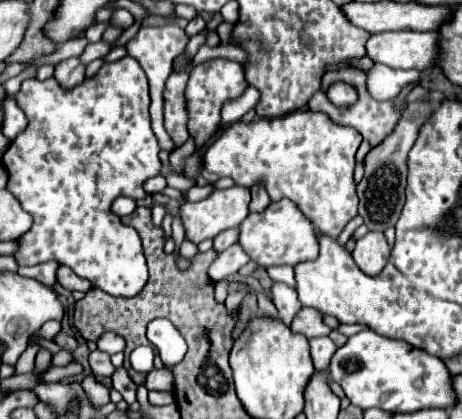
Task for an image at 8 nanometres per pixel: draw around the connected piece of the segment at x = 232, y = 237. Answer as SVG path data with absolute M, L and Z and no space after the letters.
M239 228L223 230L221 234L215 236L215 240L213 240L213 250L215 250L215 252L223 252L225 248L229 248L231 244L237 242L237 234L239 234Z

